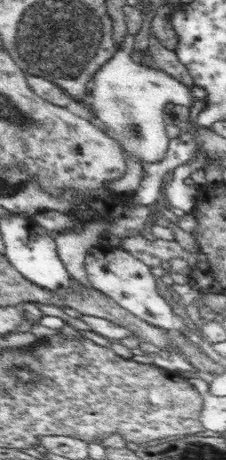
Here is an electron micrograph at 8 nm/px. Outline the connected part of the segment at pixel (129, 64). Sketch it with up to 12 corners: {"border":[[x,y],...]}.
{"border":[[135,36],[92,74],[94,116],[126,160],[168,154],[166,107],[191,88],[135,64]]}

